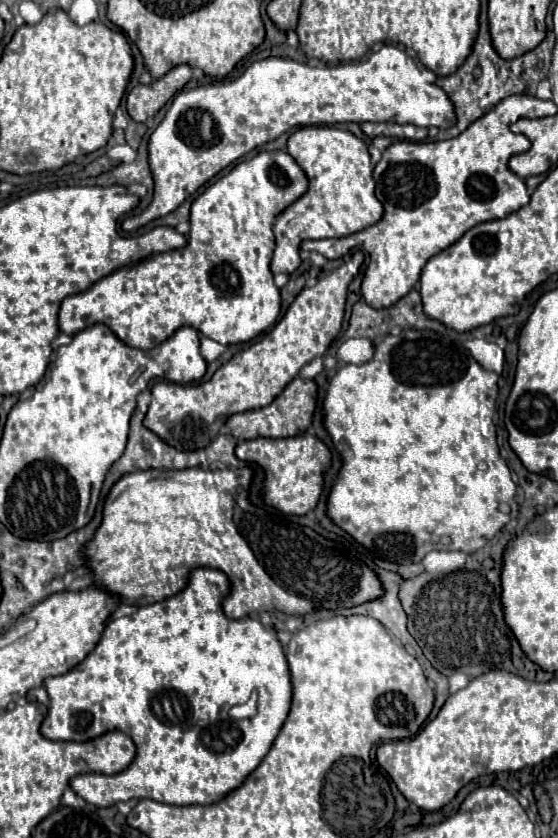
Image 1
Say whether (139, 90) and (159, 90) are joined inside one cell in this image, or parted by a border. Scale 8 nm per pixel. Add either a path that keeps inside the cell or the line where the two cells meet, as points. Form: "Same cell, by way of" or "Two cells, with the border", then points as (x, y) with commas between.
Same cell, by way of (149, 92)

